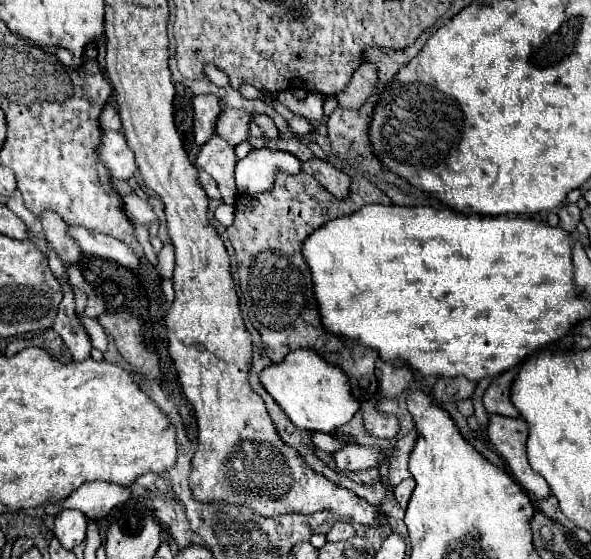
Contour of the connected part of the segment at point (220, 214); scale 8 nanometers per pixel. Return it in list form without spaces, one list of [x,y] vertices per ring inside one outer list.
[[[221,202],[217,208],[215,208],[215,214],[213,214],[213,218],[215,218],[215,222],[217,224],[221,224],[221,226],[229,226],[231,222],[233,222],[233,206],[229,206],[229,204],[225,204],[225,202]]]

